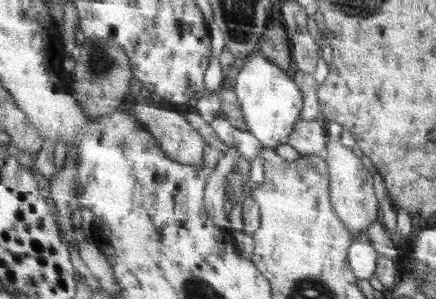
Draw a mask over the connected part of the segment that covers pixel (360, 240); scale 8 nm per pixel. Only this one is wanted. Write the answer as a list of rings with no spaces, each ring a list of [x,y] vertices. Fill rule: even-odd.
[[[361,231],[355,238],[354,243],[350,246],[349,262],[354,275],[358,279],[370,279],[375,272],[376,260],[378,253],[370,239],[368,239],[368,232]]]

